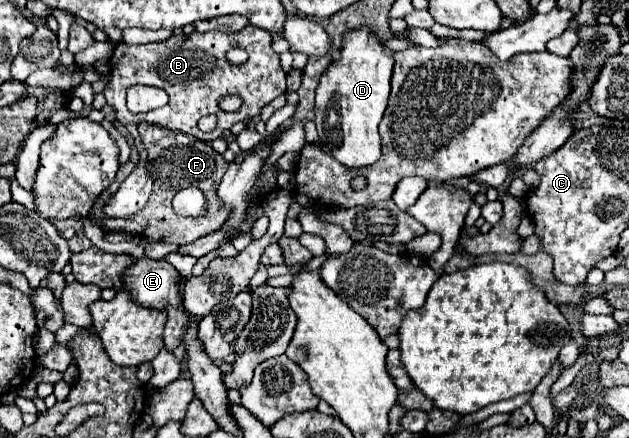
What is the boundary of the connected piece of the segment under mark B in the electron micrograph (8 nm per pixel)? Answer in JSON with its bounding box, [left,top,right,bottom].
[103,25,285,217]

